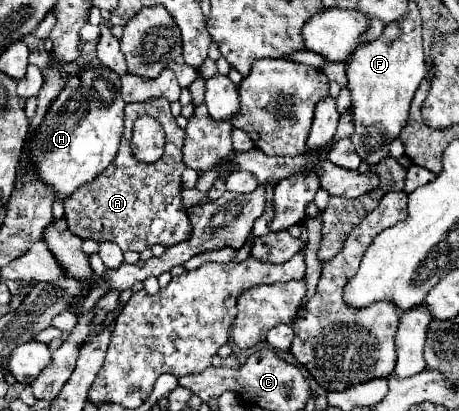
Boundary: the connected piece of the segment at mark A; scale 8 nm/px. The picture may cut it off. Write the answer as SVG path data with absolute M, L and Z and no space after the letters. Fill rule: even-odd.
M144 101L144 103L128 103L126 105L126 121L124 135L120 141L120 149L116 159L108 165L104 173L100 173L94 181L78 187L72 195L64 199L68 227L80 239L94 241L112 241L118 243L122 251L142 253L144 249L160 243L164 247L172 247L186 237L190 237L190 223L186 211L182 209L182 185L180 175L186 169L182 165L182 143L184 131L176 125L176 119L170 115L168 101ZM138 115L156 117L166 131L166 147L164 157L152 165L146 165L132 157L130 153L130 137L132 137L132 121Z

